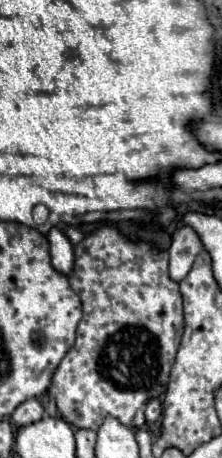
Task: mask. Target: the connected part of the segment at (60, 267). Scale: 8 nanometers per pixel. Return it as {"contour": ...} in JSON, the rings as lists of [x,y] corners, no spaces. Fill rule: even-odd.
{"contour":[[[52,227],[48,233],[48,241],[50,241],[50,257],[52,257],[52,267],[58,273],[70,275],[72,265],[74,265],[74,247],[70,243],[70,239],[64,235],[62,229]]]}

